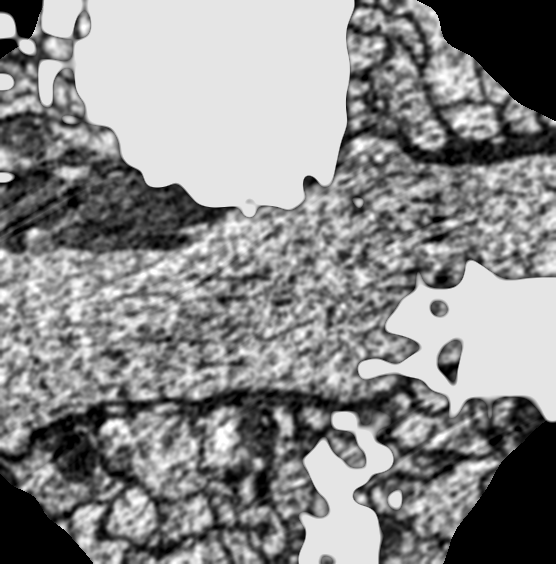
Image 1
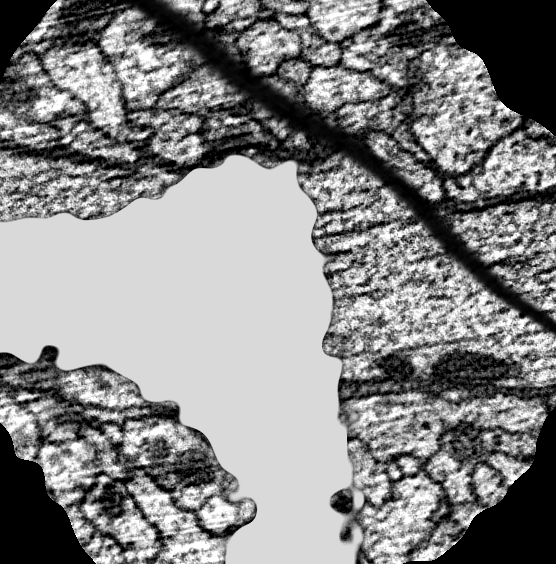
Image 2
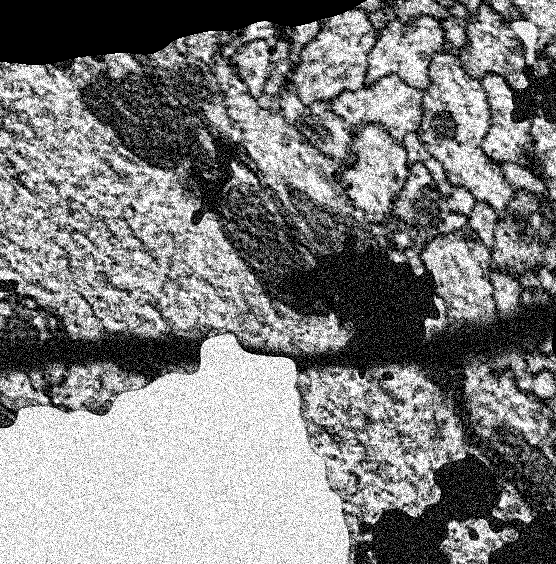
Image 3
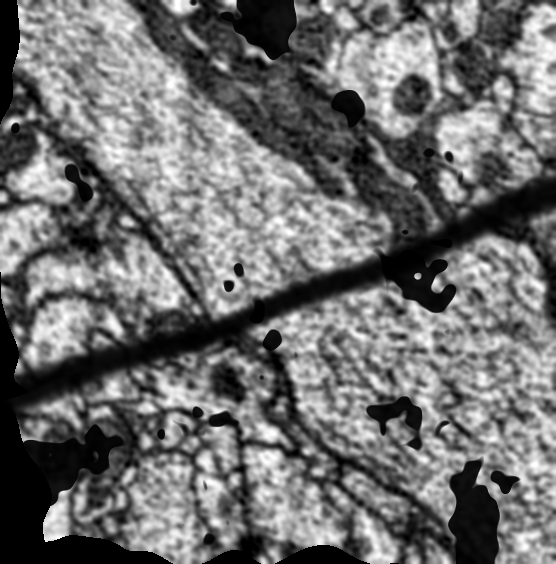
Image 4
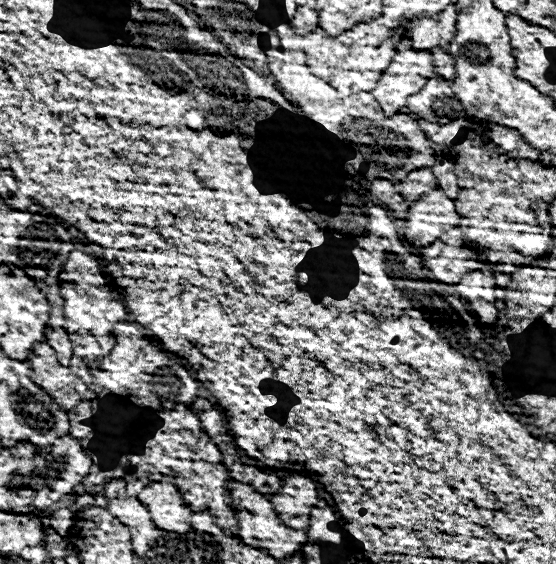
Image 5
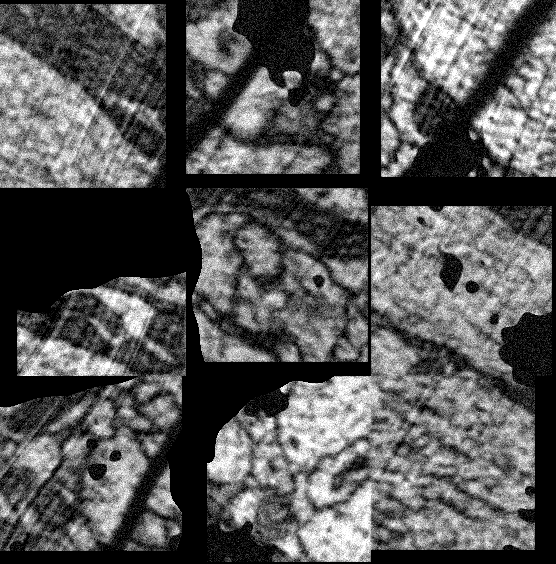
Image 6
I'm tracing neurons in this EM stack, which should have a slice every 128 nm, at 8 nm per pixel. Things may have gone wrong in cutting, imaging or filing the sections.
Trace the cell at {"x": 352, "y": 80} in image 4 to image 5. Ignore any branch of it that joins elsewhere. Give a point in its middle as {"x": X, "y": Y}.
{"x": 353, "y": 63}

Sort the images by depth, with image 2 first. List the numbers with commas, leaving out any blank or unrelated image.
2, 3, 5, 1, 6, 4

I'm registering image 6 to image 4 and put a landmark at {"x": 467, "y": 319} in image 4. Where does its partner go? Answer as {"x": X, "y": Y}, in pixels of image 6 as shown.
{"x": 416, "y": 415}

